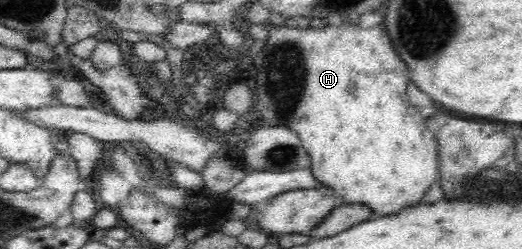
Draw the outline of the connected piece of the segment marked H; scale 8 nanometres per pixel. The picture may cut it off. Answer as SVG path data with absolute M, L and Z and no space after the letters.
M273 19L270 24L264 24L269 30L269 37L264 40L265 47L258 56L254 58L254 66L258 70L258 88L254 90L257 95L256 108L261 116L261 122L273 126L284 126L298 135L304 150L311 158L312 176L321 184L326 184L328 188L332 188L336 194L342 196L344 204L365 204L373 210L374 216L390 216L390 214L398 214L408 206L414 206L418 202L422 202L426 190L434 184L438 179L439 169L436 168L436 160L438 158L438 147L436 136L428 130L426 118L420 116L420 112L408 104L409 98L406 98L406 84L410 82L408 68L406 64L396 56L396 52L392 50L390 38L384 30L384 24L375 25L372 28L359 27L356 21L343 23L338 28L326 26L322 29L308 28L289 28L281 20Z

